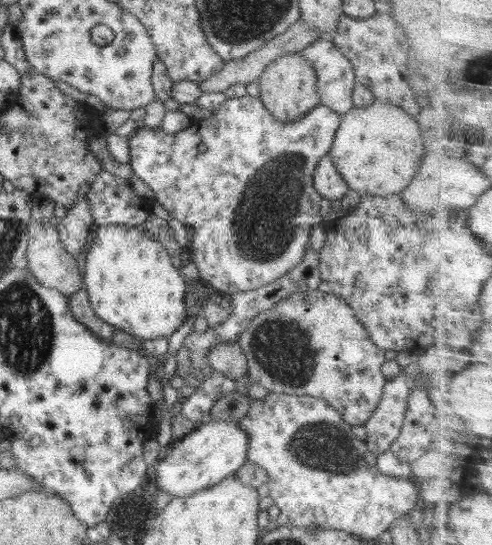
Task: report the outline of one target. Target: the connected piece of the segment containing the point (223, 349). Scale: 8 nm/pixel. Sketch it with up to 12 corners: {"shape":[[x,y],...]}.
{"shape":[[236,342],[214,344],[206,363],[237,383],[247,375]]}

